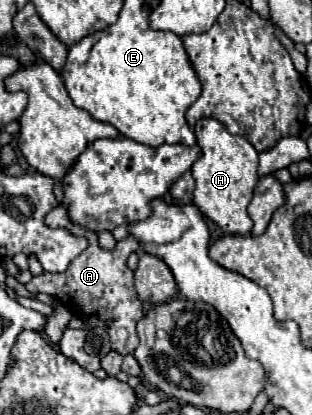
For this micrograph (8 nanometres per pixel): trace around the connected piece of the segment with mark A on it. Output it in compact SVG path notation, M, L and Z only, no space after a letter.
M57 206L53 208L47 218L45 224L49 228L65 228L69 230L73 236L83 236L87 238L89 246L87 250L83 250L63 274L45 274L45 284L47 286L31 286L25 284L25 288L31 294L51 294L55 296L71 314L75 316L99 316L99 318L113 318L113 324L107 328L109 338L111 338L111 346L115 352L119 352L121 356L133 354L135 348L139 346L139 336L137 336L137 322L145 316L143 312L143 302L139 300L137 292L135 292L135 280L133 280L133 272L127 268L127 258L131 252L139 252L139 240L135 236L127 236L125 240L117 242L115 250L103 250L99 248L97 242L97 234L87 232L79 226L73 226L67 220L67 212L65 208Z

